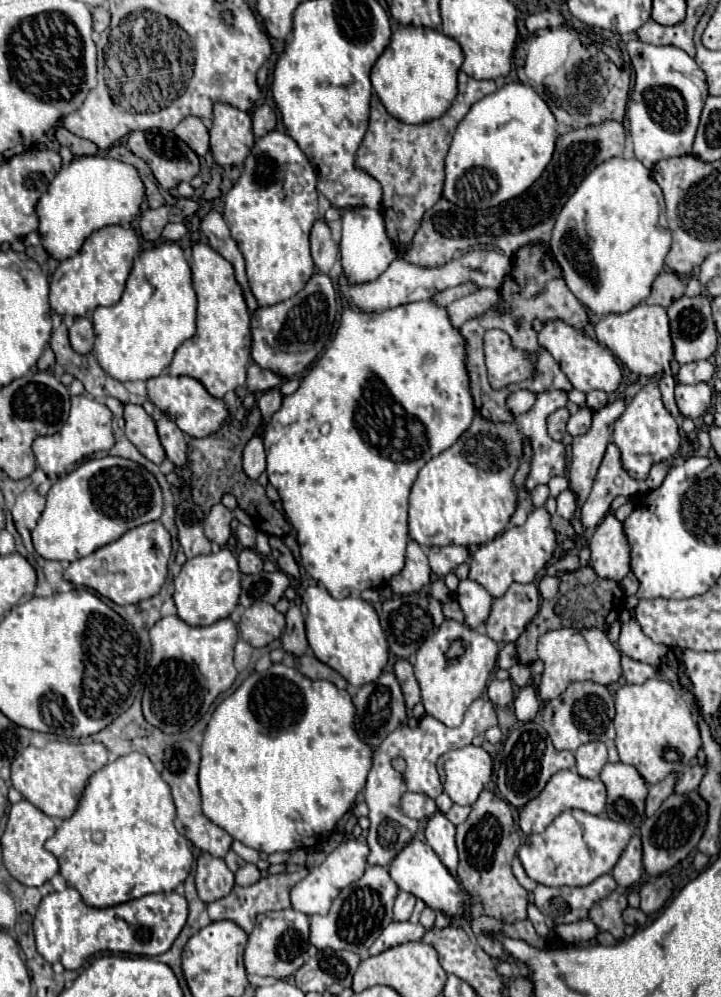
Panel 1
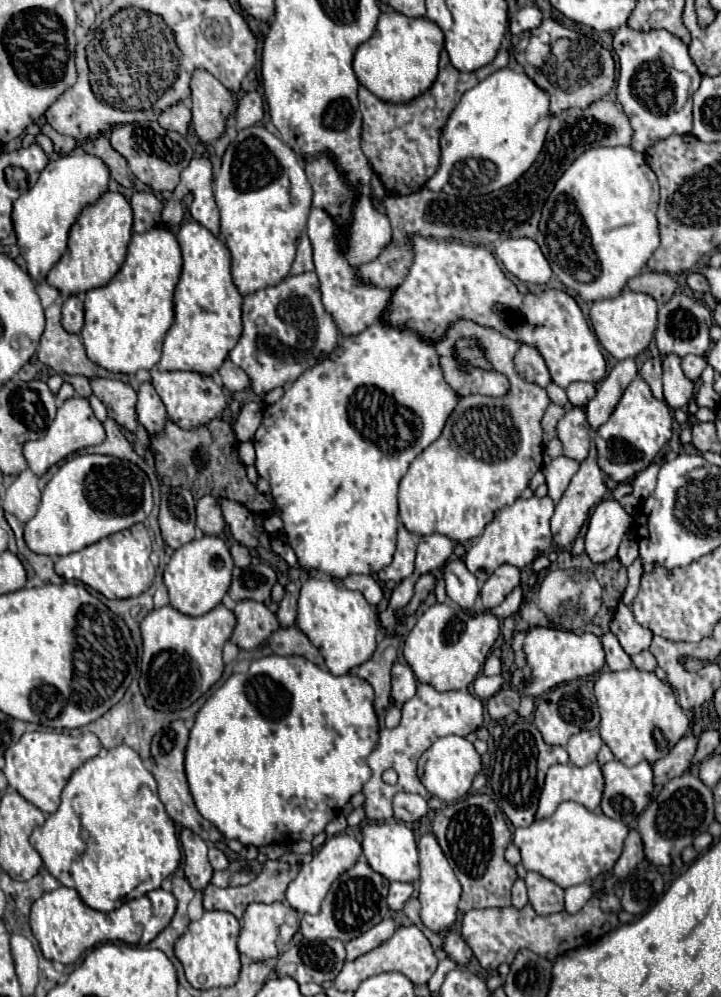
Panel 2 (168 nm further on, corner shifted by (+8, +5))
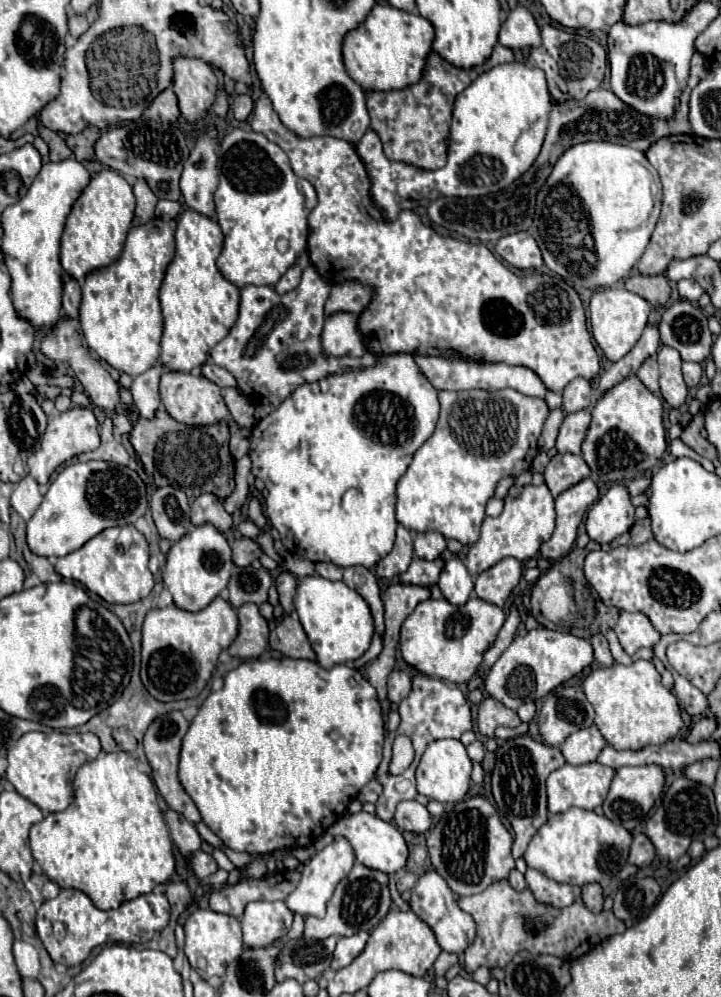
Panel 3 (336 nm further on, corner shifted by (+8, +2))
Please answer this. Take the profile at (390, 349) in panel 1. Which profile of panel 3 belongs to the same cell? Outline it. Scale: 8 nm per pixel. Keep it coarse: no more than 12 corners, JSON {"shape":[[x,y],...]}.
{"shape":[[411,353],[251,431],[293,555],[375,567],[439,419]]}

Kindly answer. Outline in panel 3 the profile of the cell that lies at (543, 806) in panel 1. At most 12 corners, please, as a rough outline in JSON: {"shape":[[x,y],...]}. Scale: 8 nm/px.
{"shape":[[569,765],[547,779],[547,809],[595,809],[615,769]]}

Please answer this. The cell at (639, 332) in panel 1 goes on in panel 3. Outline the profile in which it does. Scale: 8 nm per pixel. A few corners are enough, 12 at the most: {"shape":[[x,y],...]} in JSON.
{"shape":[[623,287],[591,297],[589,317],[609,361],[625,357],[651,305]]}

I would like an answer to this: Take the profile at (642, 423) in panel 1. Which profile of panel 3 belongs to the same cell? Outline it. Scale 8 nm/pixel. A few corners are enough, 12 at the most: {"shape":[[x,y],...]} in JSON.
{"shape":[[635,375],[595,399],[581,449],[599,479],[663,457],[663,403]]}

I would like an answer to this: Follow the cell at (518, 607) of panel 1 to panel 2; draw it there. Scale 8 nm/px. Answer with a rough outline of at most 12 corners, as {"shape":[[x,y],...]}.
{"shape":[[499,566],[481,586],[483,608],[499,606],[519,584],[519,568]]}

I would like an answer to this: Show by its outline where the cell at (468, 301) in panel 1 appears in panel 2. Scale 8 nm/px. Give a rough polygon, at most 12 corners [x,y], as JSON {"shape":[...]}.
{"shape":[[455,322],[509,378],[459,398],[401,478],[413,534],[479,538],[541,470],[545,388],[515,374],[521,346]]}

